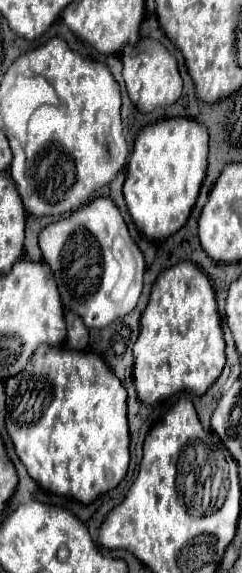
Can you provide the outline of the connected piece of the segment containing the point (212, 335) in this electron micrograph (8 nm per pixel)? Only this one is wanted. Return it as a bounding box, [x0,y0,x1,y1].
[132,261,224,405]

